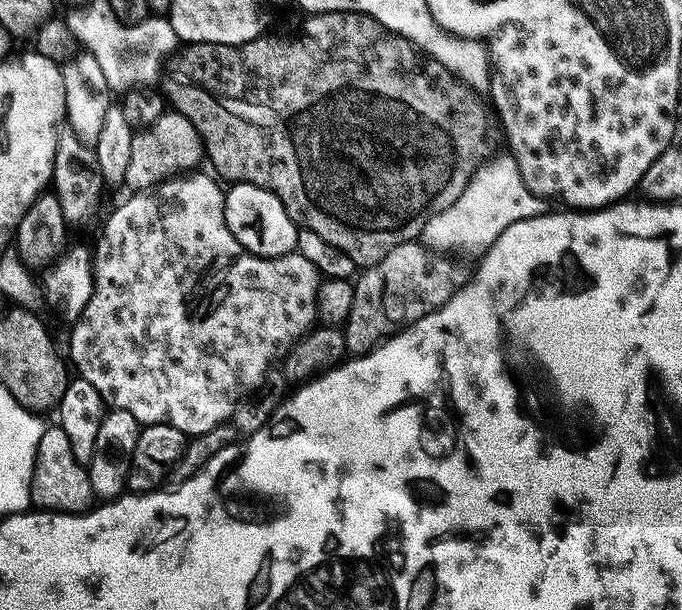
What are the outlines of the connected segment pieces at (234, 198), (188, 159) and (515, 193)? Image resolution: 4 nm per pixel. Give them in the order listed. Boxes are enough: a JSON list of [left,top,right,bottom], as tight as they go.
[[224,184,300,258],[123,110,203,190],[422,154,546,254]]

